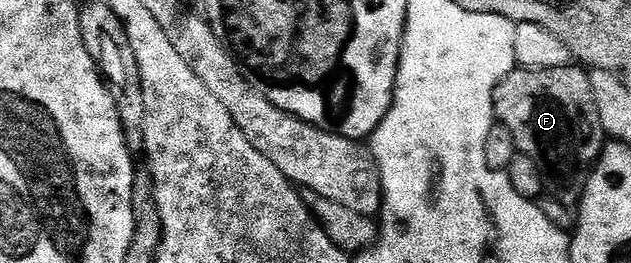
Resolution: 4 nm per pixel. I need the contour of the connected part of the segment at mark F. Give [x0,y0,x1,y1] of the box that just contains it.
[493,63,607,207]

